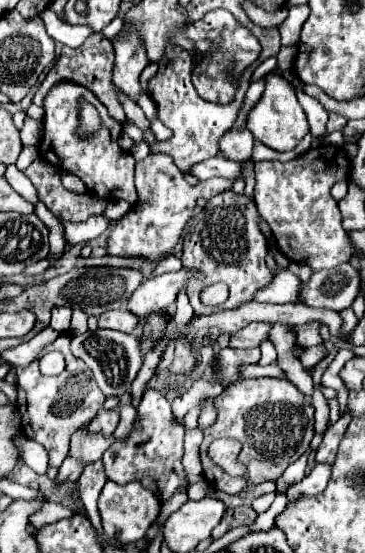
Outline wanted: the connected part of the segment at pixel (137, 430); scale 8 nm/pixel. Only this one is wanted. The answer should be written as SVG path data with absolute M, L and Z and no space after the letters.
M149 387L143 393L143 399L139 403L139 415L141 419L135 421L129 439L115 441L105 451L103 455L105 473L115 483L139 481L143 487L153 491L161 501L167 501L185 483L185 471L181 465L185 429L177 425L171 413L171 403L165 399L165 395L161 395L153 387Z

